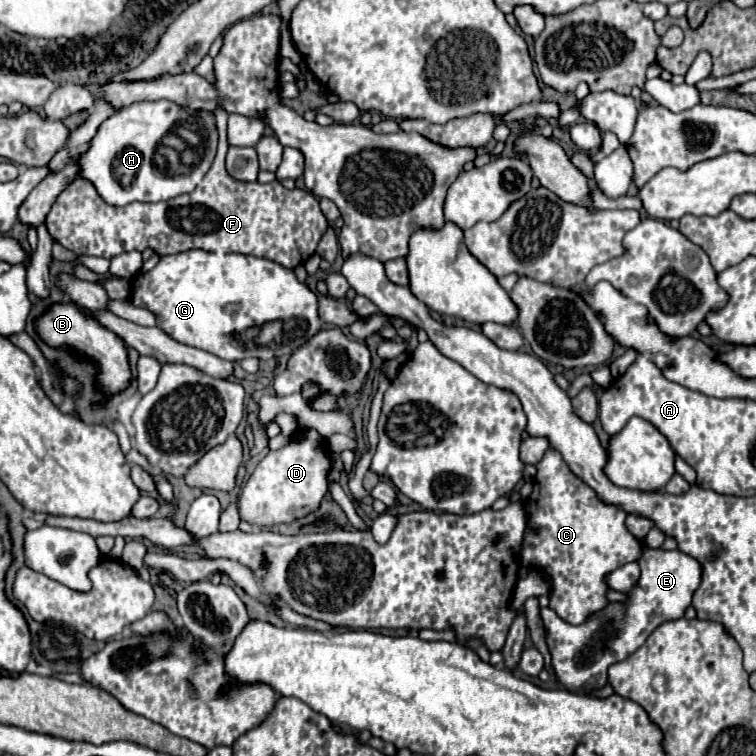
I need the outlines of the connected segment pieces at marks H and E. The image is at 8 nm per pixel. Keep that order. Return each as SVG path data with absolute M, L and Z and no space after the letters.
M142 101L132 103L130 107L124 107L116 111L112 117L108 117L96 131L96 137L92 137L88 149L80 153L80 157L74 163L78 167L78 177L90 181L108 205L118 207L128 205L132 201L156 203L174 199L184 193L192 193L210 169L216 155L216 145L216 121L210 113L200 115L190 109L178 107L172 101Z
M644 549L638 565L642 575L636 589L626 593L628 601L610 601L580 625L568 625L568 621L550 607L540 611L546 629L546 643L552 655L552 669L566 691L590 695L592 691L602 689L608 683L610 665L628 659L640 645L644 645L646 637L660 623L684 617L684 611L690 607L692 595L702 581L702 569L696 559L678 549Z

